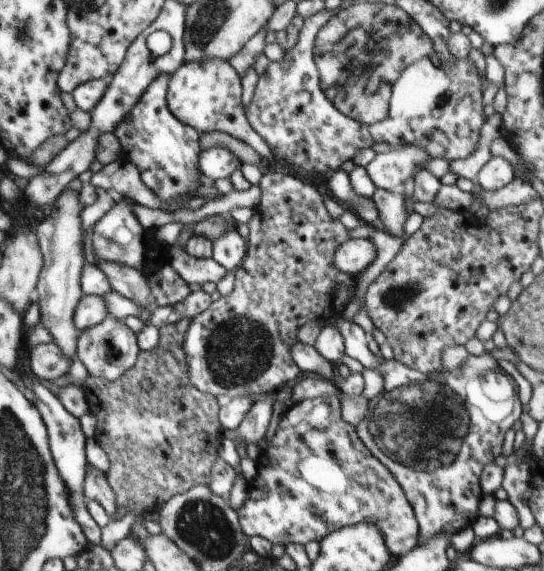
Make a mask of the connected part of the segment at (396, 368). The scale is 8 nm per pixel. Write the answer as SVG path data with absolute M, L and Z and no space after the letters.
M331 316L329 320L322 322L322 326L331 324L331 322L335 324L335 328L337 328L337 330L341 332L341 336L343 336L346 354L351 356L351 358L355 358L355 360L359 360L364 368L377 370L377 372L383 376L384 391L379 394L379 396L368 399L369 410L367 410L367 416L359 422L356 426L356 430L359 438L361 438L363 444L371 451L371 454L393 474L393 478L395 478L395 480L399 482L399 486L403 488L403 494L405 494L405 498L409 500L409 504L411 504L411 508L413 508L417 524L419 525L419 544L417 544L417 547L423 546L423 544L429 542L431 538L439 538L441 532L445 532L447 538L451 539L453 534L456 534L459 530L467 526L472 526L480 517L479 505L483 495L482 489L480 488L481 472L483 472L483 468L485 468L487 464L491 464L497 456L501 455L501 446L503 446L503 439L505 438L507 430L512 428L515 421L519 420L519 416L523 414L521 401L519 400L519 390L513 377L511 377L505 369L501 368L497 360L487 351L485 354L481 354L481 356L469 355L469 358L467 358L457 370L448 371L443 369L443 372L437 372L437 374L423 374L421 371L403 366L401 362L395 359L387 360L382 356L373 354L366 342L365 331L363 331L361 326L353 323L353 321L343 320L340 316Z

